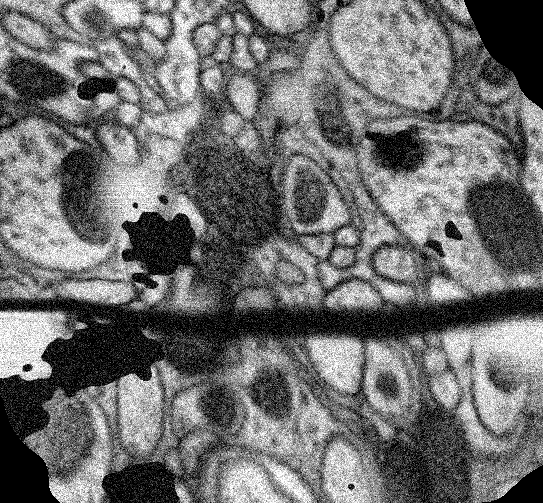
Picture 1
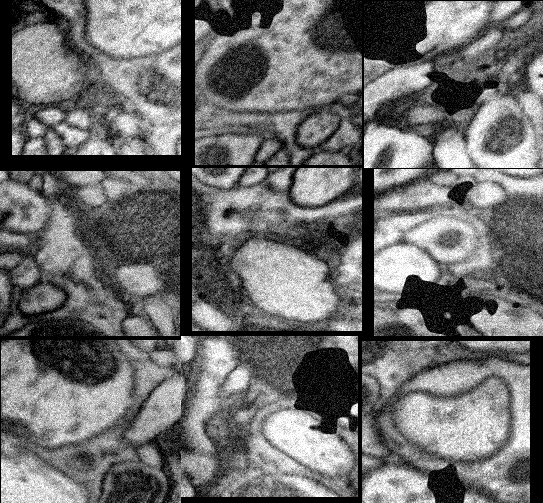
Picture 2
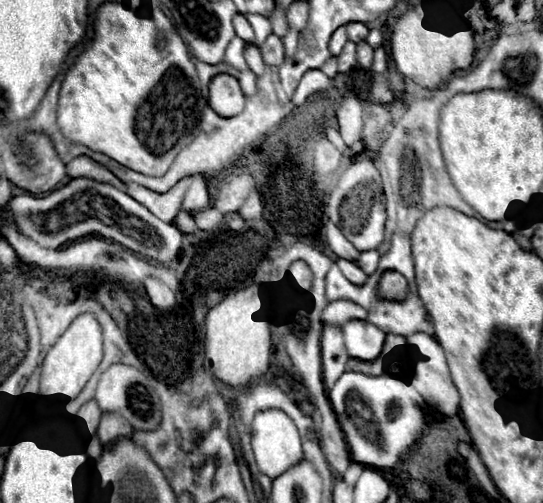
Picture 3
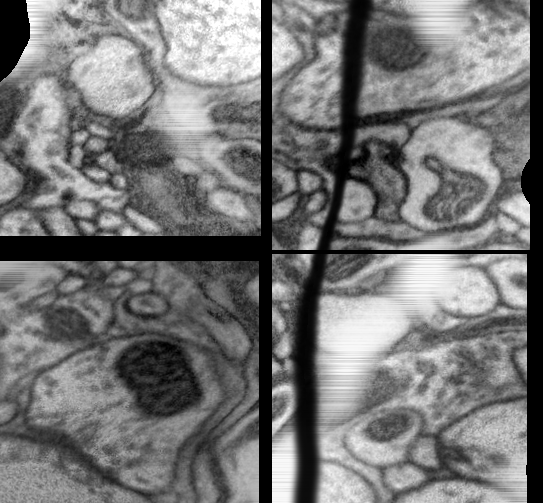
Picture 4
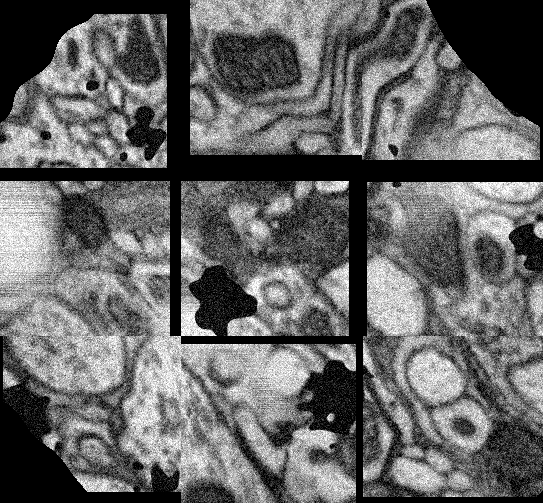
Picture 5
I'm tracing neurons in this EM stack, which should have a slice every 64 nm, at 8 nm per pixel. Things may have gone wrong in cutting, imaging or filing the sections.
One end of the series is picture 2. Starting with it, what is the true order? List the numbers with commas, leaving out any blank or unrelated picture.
2, 1, 3, 5, 4

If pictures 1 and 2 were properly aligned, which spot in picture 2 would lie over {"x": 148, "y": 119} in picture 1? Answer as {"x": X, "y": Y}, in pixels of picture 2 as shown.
{"x": 50, "y": 260}

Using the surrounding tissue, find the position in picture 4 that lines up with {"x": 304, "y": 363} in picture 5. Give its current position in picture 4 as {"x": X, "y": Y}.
{"x": 360, "y": 217}

